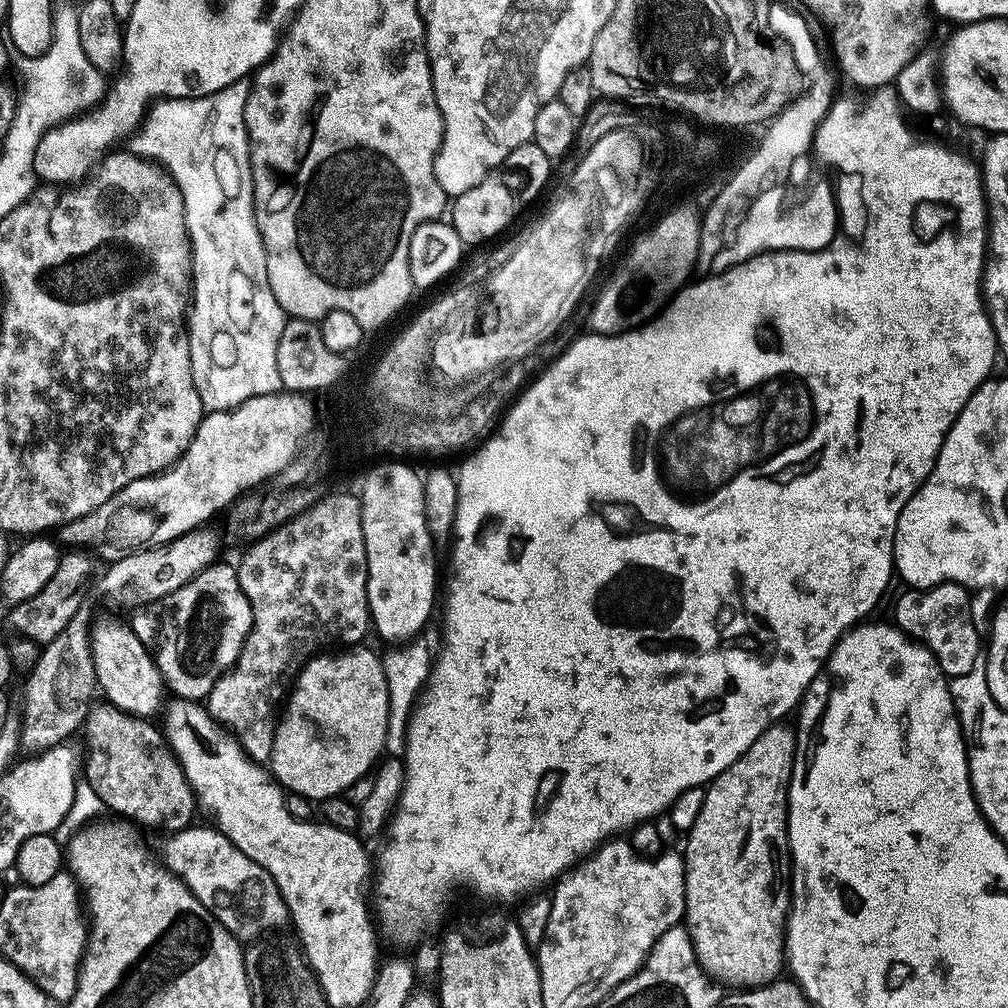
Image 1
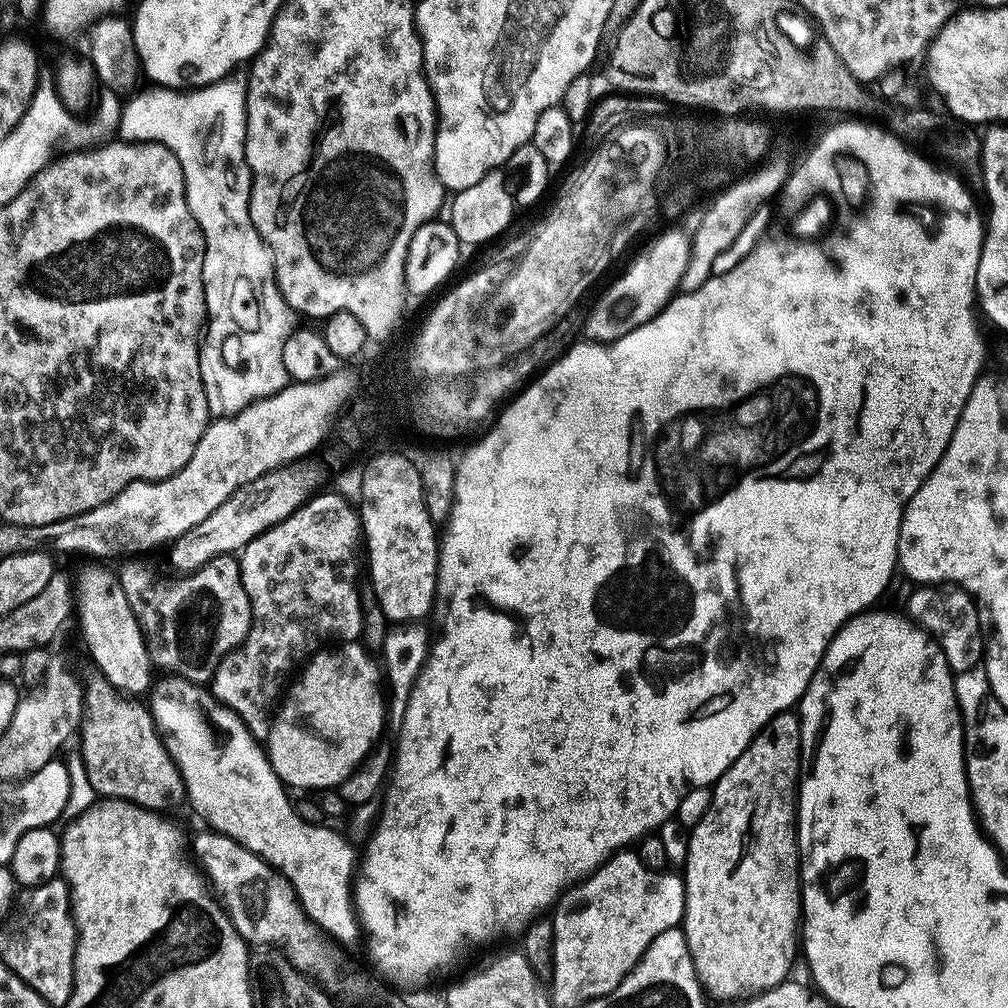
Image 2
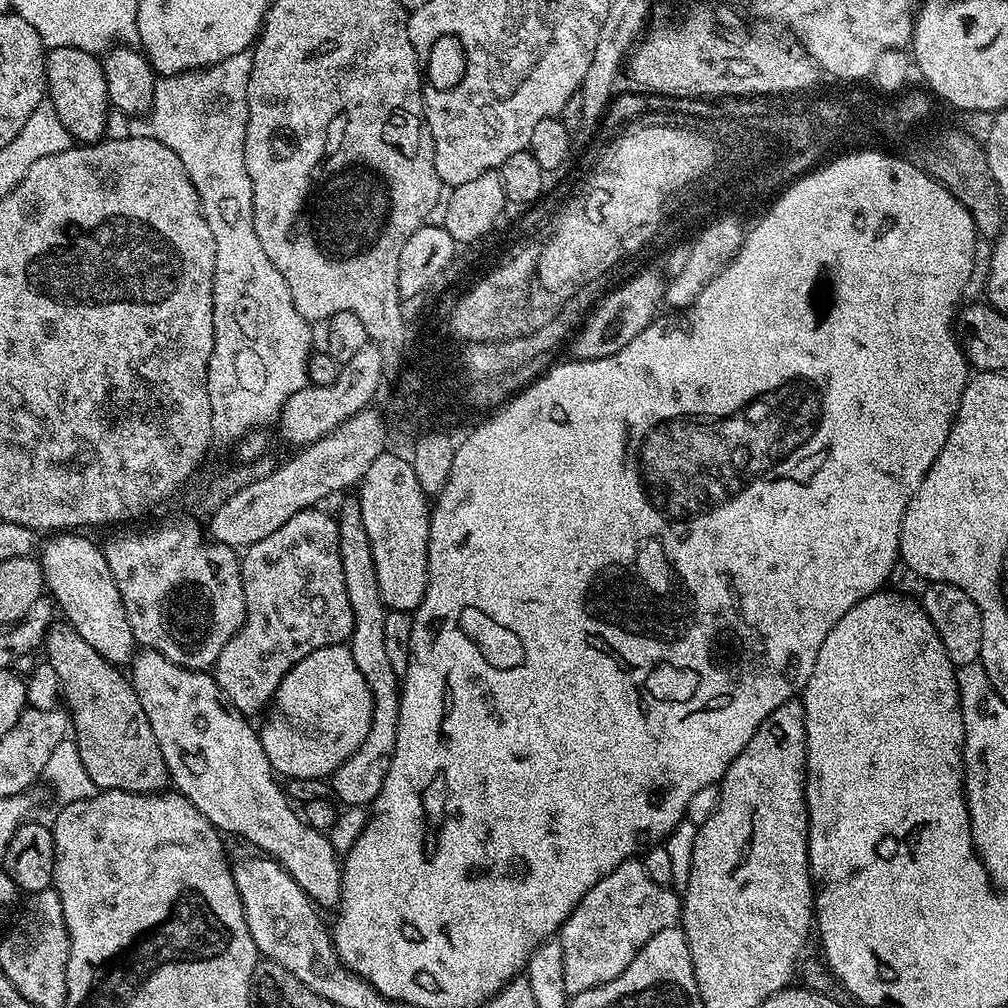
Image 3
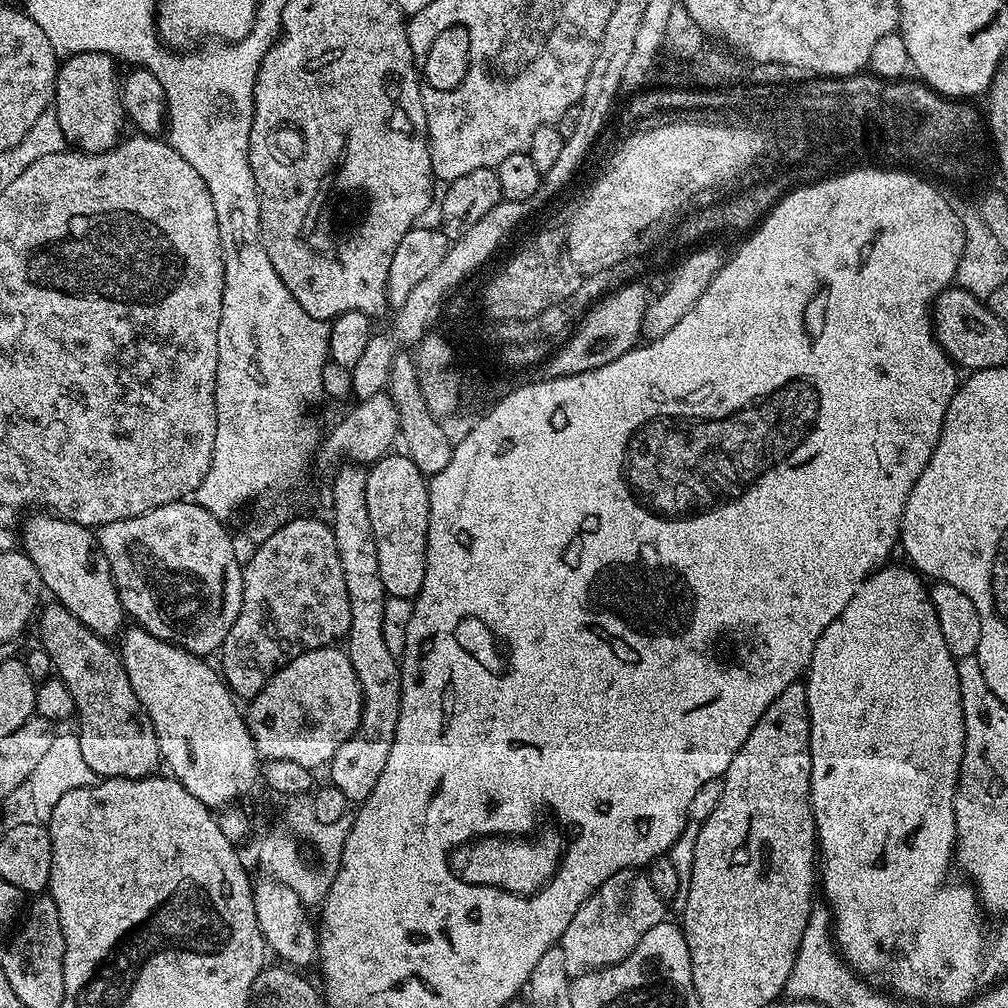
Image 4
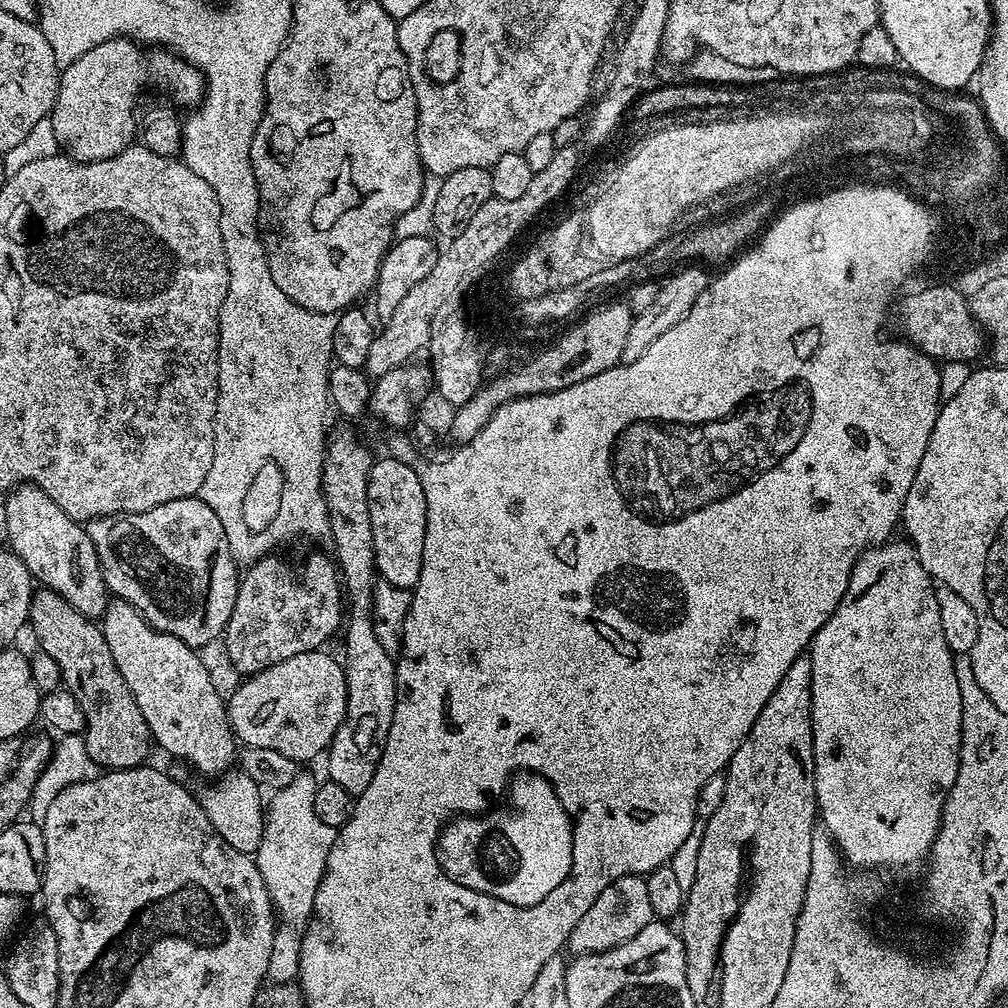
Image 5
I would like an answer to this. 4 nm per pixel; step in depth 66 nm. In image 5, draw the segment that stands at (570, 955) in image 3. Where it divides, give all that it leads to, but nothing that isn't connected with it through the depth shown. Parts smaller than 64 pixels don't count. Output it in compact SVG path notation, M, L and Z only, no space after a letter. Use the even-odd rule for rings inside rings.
M623 876L610 882L610 886L606 886L598 898L594 898L594 906L590 906L590 910L586 910L582 916L582 922L574 926L566 945L567 951L572 951L572 954L605 952L630 942L630 938L646 930L646 926L653 923L653 920L654 913L650 906L650 893L646 891L645 877Z

